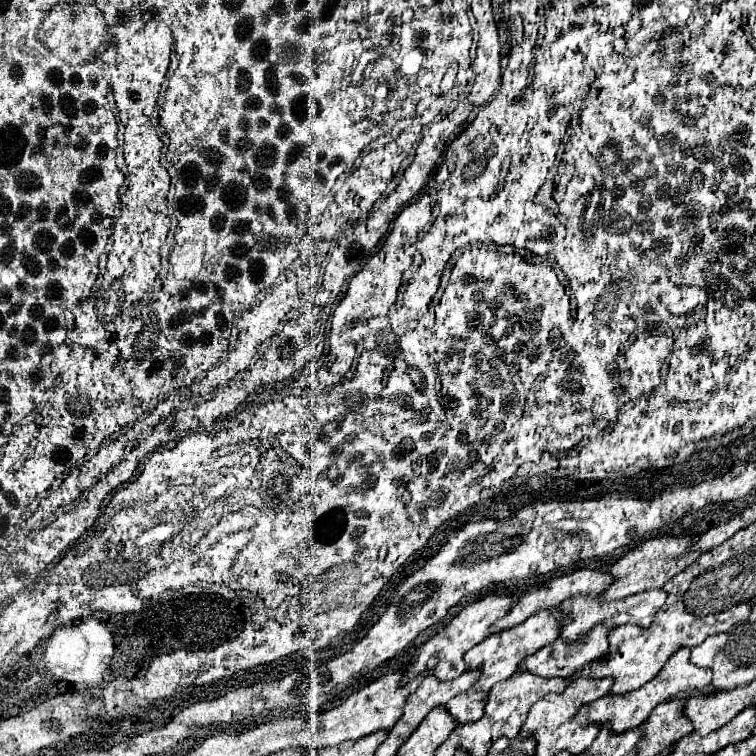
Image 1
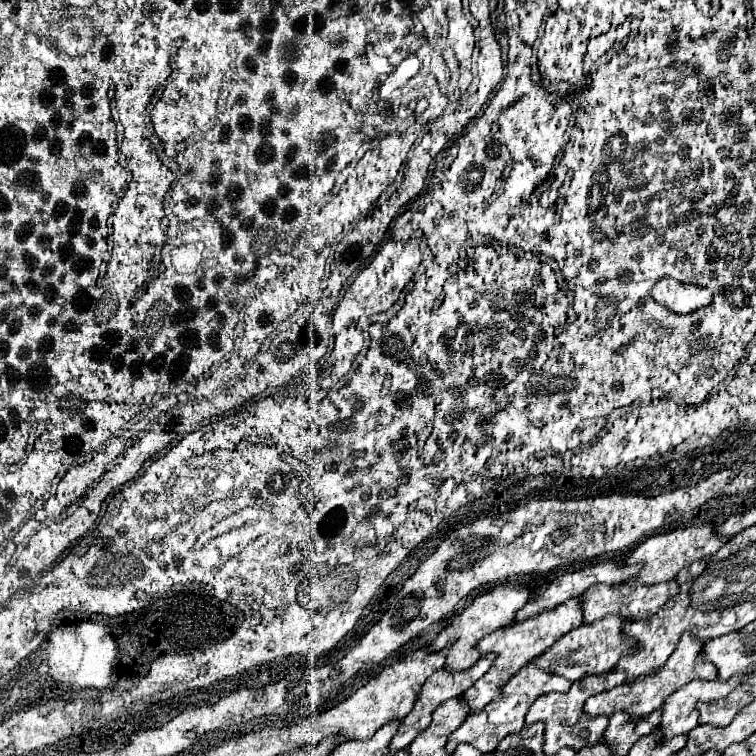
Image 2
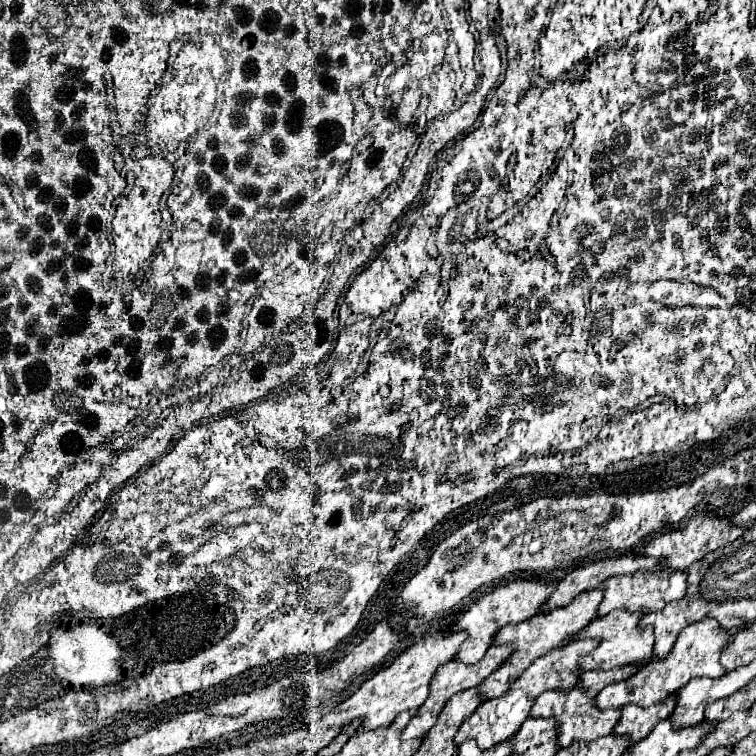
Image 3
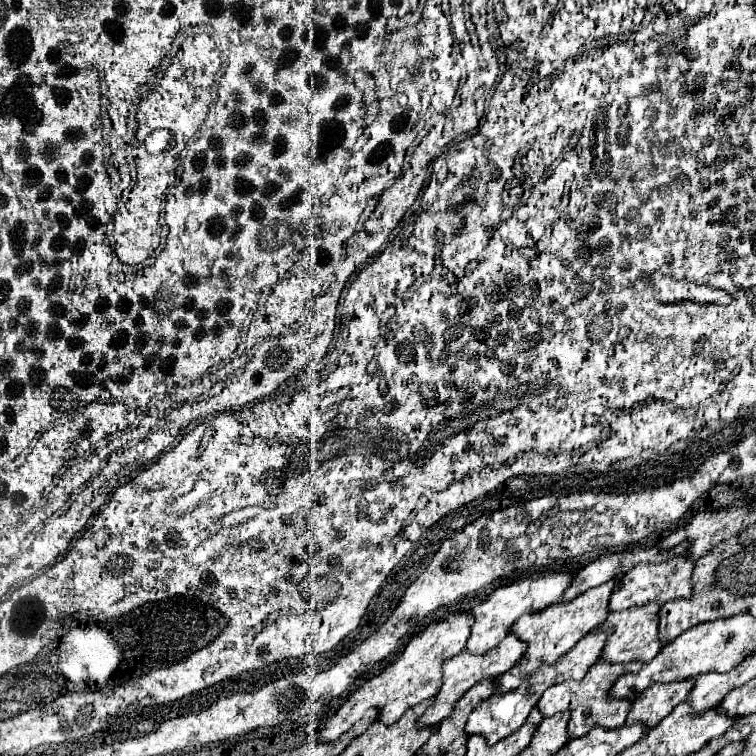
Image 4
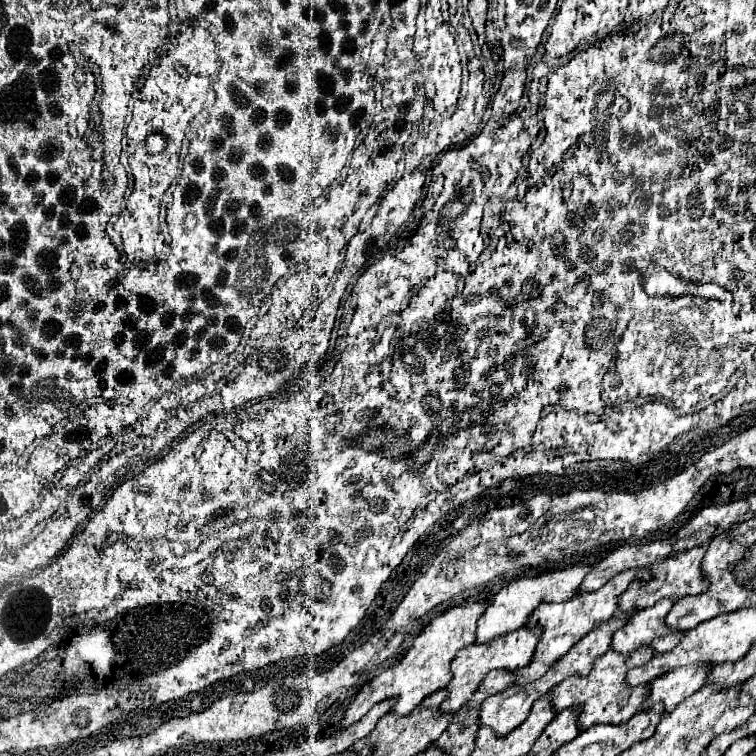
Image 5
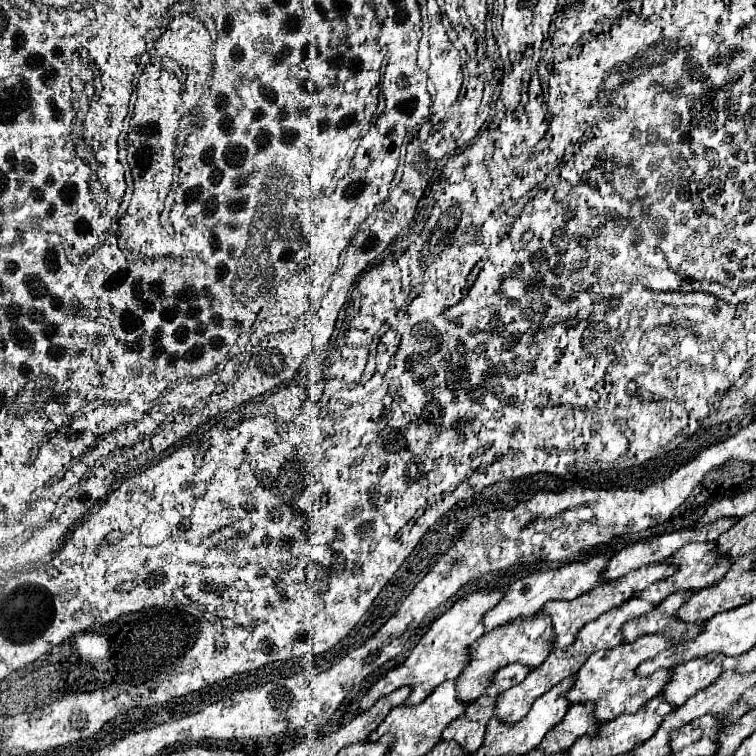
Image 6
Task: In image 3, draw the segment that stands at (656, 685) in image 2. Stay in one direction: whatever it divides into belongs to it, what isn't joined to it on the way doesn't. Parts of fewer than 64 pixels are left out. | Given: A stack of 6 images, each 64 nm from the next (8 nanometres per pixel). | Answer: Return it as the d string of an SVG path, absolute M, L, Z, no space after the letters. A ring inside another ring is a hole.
M700 620L700 622L684 628L684 632L680 632L672 652L668 654L668 660L660 660L660 664L648 664L648 668L640 668L640 672L636 672L628 680L606 686L604 690L600 690L594 696L594 706L598 710L622 708L628 704L638 704L642 708L648 708L652 704L658 704L666 696L674 694L676 690L680 690L684 684L688 684L696 676L708 676L708 678L722 676L724 668L720 668L718 654L720 654L720 648L724 646L724 640L728 640L728 636L732 636L734 632L738 632L738 630L722 632L720 628L716 628L716 620Z

